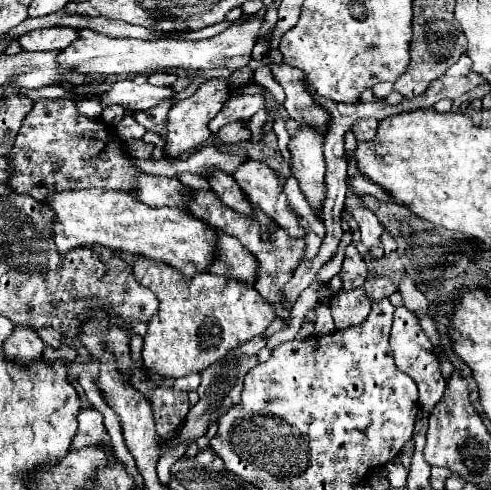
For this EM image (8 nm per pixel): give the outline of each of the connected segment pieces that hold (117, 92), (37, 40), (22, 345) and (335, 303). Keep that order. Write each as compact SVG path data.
M119 80L111 86L109 92L101 96L101 106L123 106L129 112L139 112L153 108L161 102L173 102L171 88L159 88L151 84L135 84L133 80Z
M63 26L33 30L19 38L19 46L21 50L27 52L47 52L47 50L59 52L75 40L75 32L77 32L75 28L63 28Z
M15 326L13 334L3 344L3 352L19 364L33 364L41 358L43 348L45 344L31 326Z
M355 288L351 292L341 290L329 300L329 310L335 322L335 330L343 330L361 324L369 316L371 300L363 288Z

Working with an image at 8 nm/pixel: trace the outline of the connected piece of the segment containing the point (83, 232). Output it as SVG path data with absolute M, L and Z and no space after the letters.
M103 188L55 192L45 200L55 212L53 240L61 254L79 246L105 246L165 262L181 270L187 278L197 272L207 272L213 262L217 246L215 230L181 208L153 208L139 202L133 194Z

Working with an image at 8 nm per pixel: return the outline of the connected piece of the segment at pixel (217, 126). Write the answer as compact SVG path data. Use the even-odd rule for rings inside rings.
M251 94L231 96L223 106L223 110L209 122L209 128L213 134L217 134L227 122L249 120L261 108L263 108L263 96L251 96Z

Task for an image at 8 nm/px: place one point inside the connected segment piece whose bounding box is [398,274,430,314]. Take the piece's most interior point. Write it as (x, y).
(415, 301)

